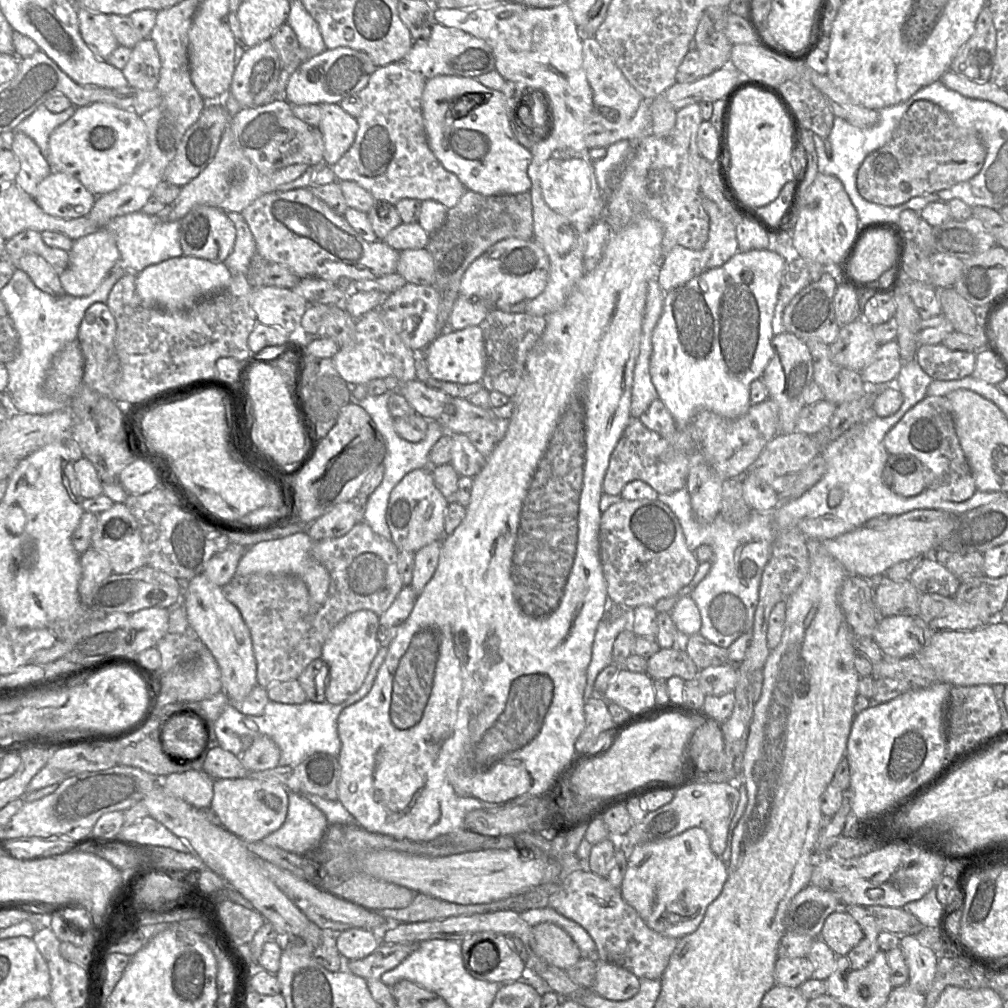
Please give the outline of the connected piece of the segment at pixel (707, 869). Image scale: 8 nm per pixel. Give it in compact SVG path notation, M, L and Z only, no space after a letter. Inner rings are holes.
M692 827L674 837L667 838L658 842L638 845L632 848L628 856L627 870L620 890L624 900L637 911L639 916L648 925L648 927L661 935L680 939L698 929L702 920L704 919L707 908L720 895L727 879L728 865L721 859L720 856L716 855L712 851L708 833L702 828Z

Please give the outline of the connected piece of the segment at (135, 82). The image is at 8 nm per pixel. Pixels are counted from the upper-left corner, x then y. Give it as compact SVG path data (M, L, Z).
M144 38L132 48L131 57L121 71L128 86L149 91L156 88L160 69L160 56L154 41Z

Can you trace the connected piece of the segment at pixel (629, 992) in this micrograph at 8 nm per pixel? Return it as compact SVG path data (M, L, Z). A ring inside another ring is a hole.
M600 960L592 990L603 998L624 1001L639 992L640 983L640 978L626 968Z

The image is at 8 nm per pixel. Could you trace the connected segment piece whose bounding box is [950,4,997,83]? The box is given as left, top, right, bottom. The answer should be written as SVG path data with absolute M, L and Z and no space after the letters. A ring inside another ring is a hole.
M986 4L976 20L975 30L954 57L950 70L977 83L987 83L996 57L996 28Z

